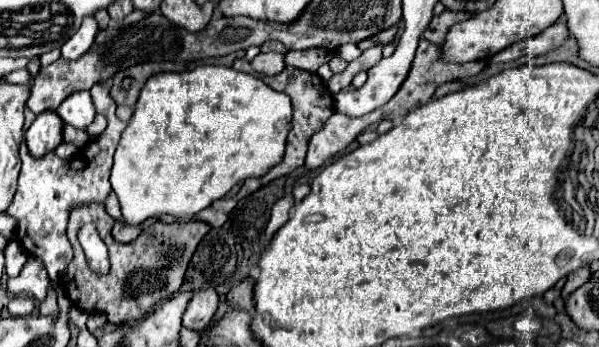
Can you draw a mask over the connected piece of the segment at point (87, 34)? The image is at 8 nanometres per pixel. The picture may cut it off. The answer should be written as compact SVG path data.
M95 17L83 19L79 31L61 47L61 57L63 57L63 59L69 59L69 61L79 59L79 57L91 47L97 31L99 31L99 27L97 27Z

